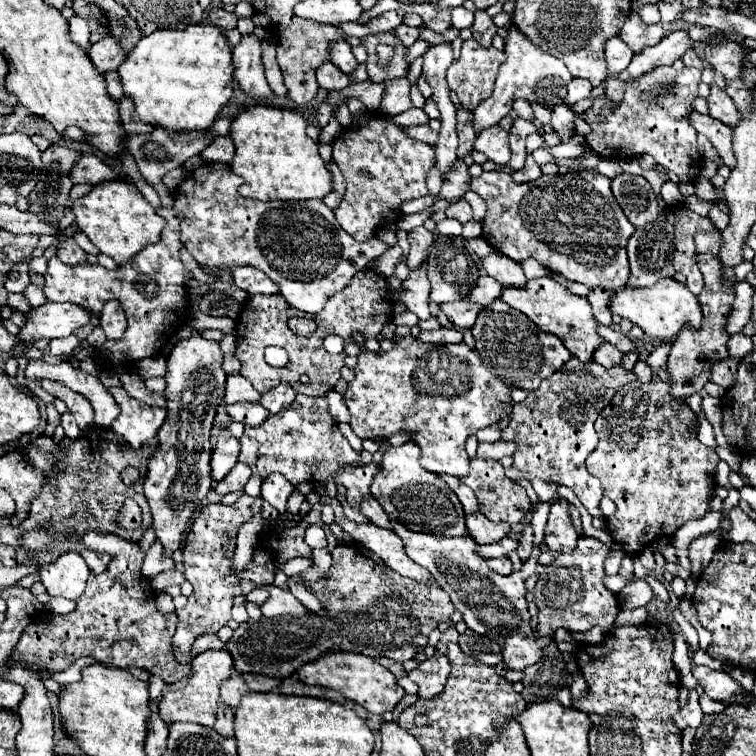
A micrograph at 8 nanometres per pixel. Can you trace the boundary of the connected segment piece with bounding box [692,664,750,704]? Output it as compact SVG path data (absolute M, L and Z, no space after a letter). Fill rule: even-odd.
M692 664L692 676L700 682L700 686L706 690L706 694L712 700L718 700L718 702L732 700L738 704L750 702L748 698L740 698L744 694L744 688L740 688L740 684L728 672L718 672L708 666Z

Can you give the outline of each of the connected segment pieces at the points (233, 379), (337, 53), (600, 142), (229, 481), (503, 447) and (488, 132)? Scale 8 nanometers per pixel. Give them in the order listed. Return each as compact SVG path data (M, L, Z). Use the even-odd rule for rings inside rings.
M236 374L236 376L228 376L224 402L226 404L234 404L234 402L254 402L254 404L260 404L260 394L254 392L252 384L246 378Z
M342 40L338 44L332 44L332 48L330 48L330 62L334 62L346 74L352 74L358 68L358 62L356 62L356 58L352 54L352 46L346 40Z
M658 66L652 72L632 78L626 84L622 102L612 104L612 100L608 100L606 94L598 96L590 110L596 110L596 108L604 110L608 124L590 124L592 130L590 134L584 136L586 146L590 150L594 148L594 154L608 158L608 160L624 160L632 156L650 154L664 170L674 172L680 178L680 182L690 182L692 174L696 176L700 172L700 162L702 162L702 156L698 152L698 142L696 142L698 134L690 124L690 114L694 112L694 100L698 98L698 84L700 84L700 72L696 68L676 70L674 66Z
M236 464L236 466L230 470L230 474L214 486L214 492L216 492L218 496L226 496L226 494L238 492L238 490L244 488L244 484L248 482L250 474L252 474L252 470L250 470L248 464Z
M488 442L488 444L478 444L478 456L480 458L494 458L494 460L502 460L504 456L512 456L516 452L516 444L514 442Z
M500 126L486 128L478 134L474 142L474 150L482 152L490 162L504 166L510 162L510 148L508 148L508 132Z

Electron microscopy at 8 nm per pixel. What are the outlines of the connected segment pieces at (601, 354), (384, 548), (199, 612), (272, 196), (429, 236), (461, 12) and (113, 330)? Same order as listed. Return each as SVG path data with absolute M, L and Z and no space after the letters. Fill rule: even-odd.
M604 342L602 348L598 348L598 352L594 352L594 362L602 364L604 368L620 366L622 358L624 358L624 354L618 348L614 348L612 344L608 344L608 342Z
M324 498L324 502L334 508L335 522L345 532L350 532L354 536L354 542L364 544L368 550L378 554L388 568L416 582L434 582L432 574L426 568L410 560L400 536L396 536L390 530L378 528L376 524L354 524L345 517L342 505L336 498Z
M242 494L236 502L230 506L224 504L208 504L200 516L192 522L190 532L184 542L184 576L194 586L192 596L188 598L186 608L178 610L178 626L176 634L172 638L172 654L176 662L188 664L190 662L190 644L200 634L216 634L220 628L228 624L230 610L232 610L232 598L238 594L248 594L260 584L272 584L274 582L274 566L256 566L250 562L246 570L232 572L232 554L236 548L236 532L238 528L258 514L262 510L262 500L252 498L248 494ZM236 574L240 578L240 586L226 586L224 576Z
M256 104L238 114L230 126L236 146L230 168L244 180L238 194L258 200L322 200L330 194L332 172L318 154L318 142L304 132L304 116L288 108Z
M418 226L418 228L414 228L414 230L408 232L410 254L406 256L406 264L410 268L414 268L414 266L418 266L420 262L426 260L428 248L432 246L432 240L434 240L434 234L430 230L426 230L424 226Z
M464 6L452 10L452 26L454 28L472 28L472 12Z
M108 300L104 304L104 310L100 312L100 324L106 332L106 338L116 340L122 336L122 332L126 330L126 316L124 316L124 308L118 300Z

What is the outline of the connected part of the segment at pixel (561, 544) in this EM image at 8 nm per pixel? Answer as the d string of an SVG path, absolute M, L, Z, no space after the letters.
M560 498L550 508L544 544L554 552L574 552L578 540L582 538L582 534L572 524L570 508L572 506L566 498Z

